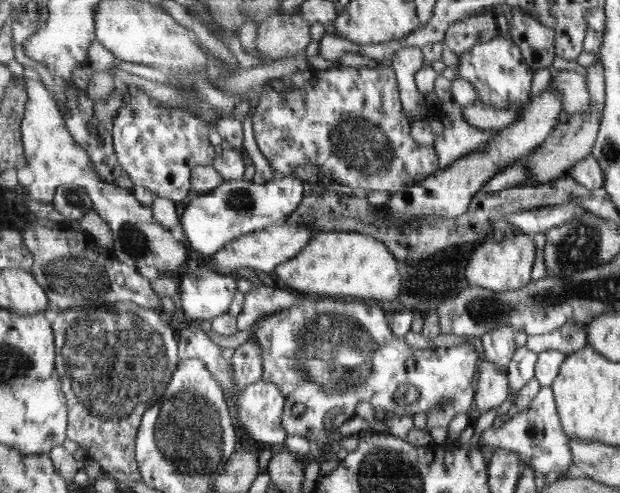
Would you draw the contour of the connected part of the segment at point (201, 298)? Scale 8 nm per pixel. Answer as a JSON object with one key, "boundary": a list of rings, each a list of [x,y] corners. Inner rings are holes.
{"boundary":[[[207,267],[191,270],[189,274],[182,278],[180,294],[178,297],[179,304],[184,314],[190,317],[192,321],[211,320],[217,316],[223,316],[229,312],[231,302],[235,298],[237,291],[237,280],[233,274],[219,274]]]}

